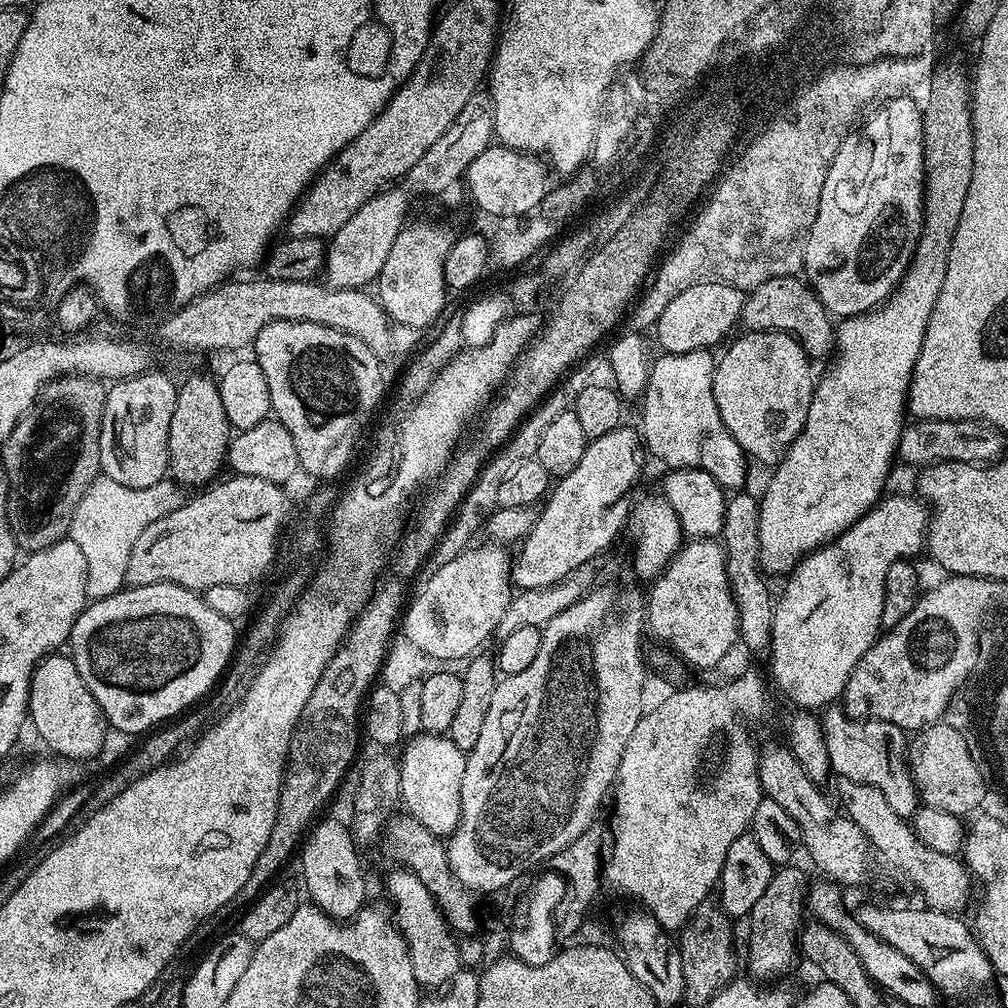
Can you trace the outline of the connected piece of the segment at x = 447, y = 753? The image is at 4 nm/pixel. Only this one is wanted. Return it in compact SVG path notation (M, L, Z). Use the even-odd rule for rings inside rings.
M419 734L407 741L404 753L398 756L400 765L400 799L407 815L413 816L426 830L441 838L451 837L460 821L462 806L462 774L466 774L467 755L444 734Z

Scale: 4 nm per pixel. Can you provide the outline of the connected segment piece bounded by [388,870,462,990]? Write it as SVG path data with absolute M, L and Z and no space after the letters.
M396 871L400 872L392 872L388 876L388 896L396 903L394 923L408 947L414 978L421 989L447 989L453 978L462 971L457 937L448 927L448 921L440 913L440 907L436 905L436 899L430 894L430 890L426 890L426 886L418 882L413 872Z

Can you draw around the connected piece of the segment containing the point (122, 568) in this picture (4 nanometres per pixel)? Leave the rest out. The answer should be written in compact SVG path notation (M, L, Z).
M97 478L86 490L82 502L72 515L68 536L82 550L86 558L86 590L89 601L101 600L119 592L126 584L126 562L130 562L130 550L138 534L158 518L178 510L186 499L181 485L165 478L149 488L122 486L107 478Z

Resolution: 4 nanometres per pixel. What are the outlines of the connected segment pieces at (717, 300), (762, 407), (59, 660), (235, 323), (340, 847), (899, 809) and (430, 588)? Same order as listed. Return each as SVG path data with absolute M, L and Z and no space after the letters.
M690 286L690 290L682 290L682 294L678 294L678 298L674 298L674 302L666 306L666 310L662 310L662 314L656 319L654 337L664 347L661 349L665 353L686 354L694 350L715 349L715 344L723 345L729 339L728 331L740 324L745 299L746 293L734 286Z
M745 331L744 336L740 336L736 341L733 339L727 345L728 353L724 357L716 360L716 370L712 373L712 385L714 386L714 402L718 406L718 414L722 418L722 422L726 426L726 430L734 438L734 442L738 442L738 446L742 446L744 455L756 460L760 464L768 464L767 466L775 466L779 464L780 459L786 454L786 450L794 442L794 438L798 438L798 434L802 430L802 426L806 422L806 414L810 410L810 402L812 401L812 390L814 387L814 375L812 376L812 368L810 357L806 349L799 344L792 336L786 335L784 332L750 332Z
M68 654L45 656L34 670L28 695L28 720L31 727L33 724L37 734L44 739L45 746L53 748L57 757L69 762L81 762L80 760L88 760L91 756L98 755L104 748L104 739L107 738L108 732L110 733L110 725L104 711L98 706L94 694L90 694L86 682L82 682L82 674L78 674L78 666Z
M236 278L231 282L221 283L212 289L211 292L204 292L198 298L194 298L184 308L180 308L177 312L172 313L159 325L160 336L172 348L185 348L188 352L220 352L223 348L244 348L255 345L258 338L258 330L262 330L262 326L270 326L270 322L278 322L285 320L286 322L314 322L318 326L330 326L334 330L342 330L346 334L350 334L354 338L358 338L362 342L366 342L366 346L370 346L370 350L377 354L384 354L384 351L392 348L392 330L393 325L388 319L388 315L384 312L384 308L380 305L379 299L375 295L371 296L371 291L362 288L329 288L325 283L313 282L310 280L269 280L267 278L259 278L260 280L240 280L244 278Z
M320 818L315 821L314 827L307 833L306 839L299 849L300 872L304 875L304 888L308 891L309 896L307 899L332 919L345 922L352 919L366 904L366 900L364 900L364 872L360 869L360 856L356 853L358 840L349 825L347 828L340 820L324 819Z
M840 706L829 707L824 714L822 727L831 771L836 776L845 776L882 790L894 814L911 818L916 813L918 797L912 774L908 771L905 729L881 720L856 720L853 716L847 716Z
M484 542L484 545L482 545L481 548L469 546L463 552L458 554L452 562L447 562L446 566L442 566L440 570L431 573L431 575L427 577L429 580L425 582L424 589L422 589L413 600L411 597L410 603L407 605L406 611L402 616L402 635L406 638L410 638L412 647L417 653L423 654L425 657L428 655L432 660L460 660L459 662L464 662L473 654L479 653L481 649L483 649L480 647L482 647L488 639L490 641L493 639L498 622L502 622L502 614L506 614L506 606L510 606L510 602L514 595L514 585L512 583L512 565L514 560L510 555L510 552L508 556L508 552L509 549L507 547L491 542Z

